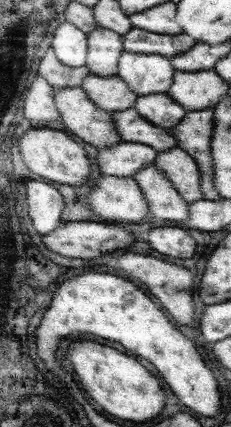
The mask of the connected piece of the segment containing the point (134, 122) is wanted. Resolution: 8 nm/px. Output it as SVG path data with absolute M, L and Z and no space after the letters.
M133 107L111 113L116 131L123 142L136 142L153 148L157 153L176 148L170 129L153 126Z

